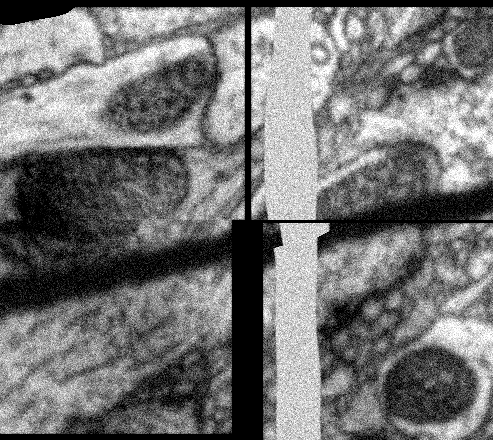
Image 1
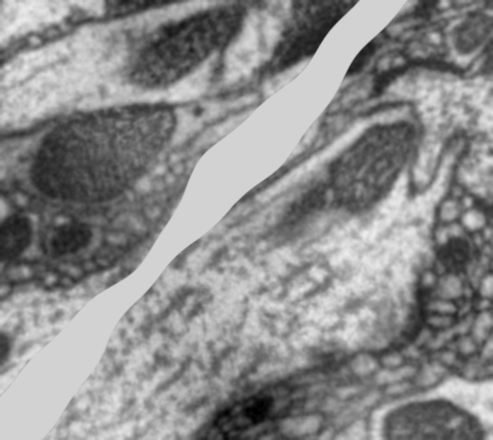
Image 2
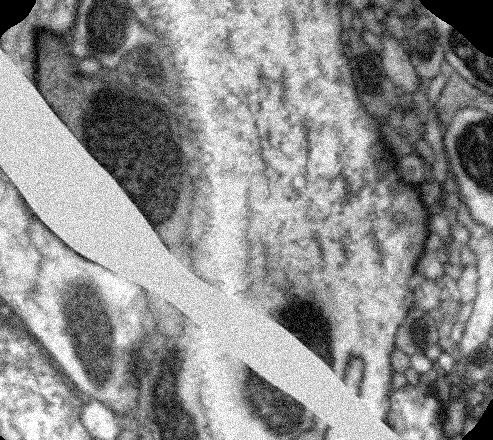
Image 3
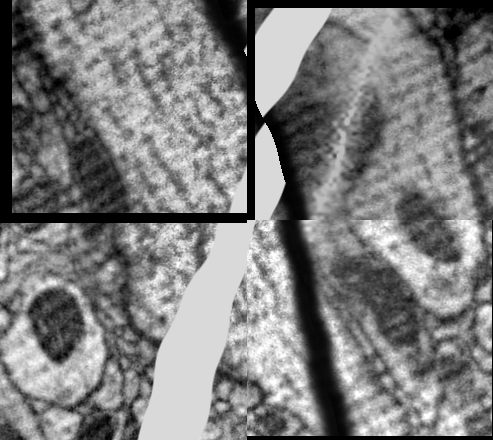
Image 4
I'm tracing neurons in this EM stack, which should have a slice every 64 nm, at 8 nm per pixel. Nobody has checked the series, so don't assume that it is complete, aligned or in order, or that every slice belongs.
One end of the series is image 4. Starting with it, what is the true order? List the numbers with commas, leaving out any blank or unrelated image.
4, 3, 2, 1

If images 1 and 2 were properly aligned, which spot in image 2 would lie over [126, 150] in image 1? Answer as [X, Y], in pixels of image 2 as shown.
[129, 111]

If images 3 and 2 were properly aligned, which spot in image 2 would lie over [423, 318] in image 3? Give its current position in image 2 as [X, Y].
[457, 260]

